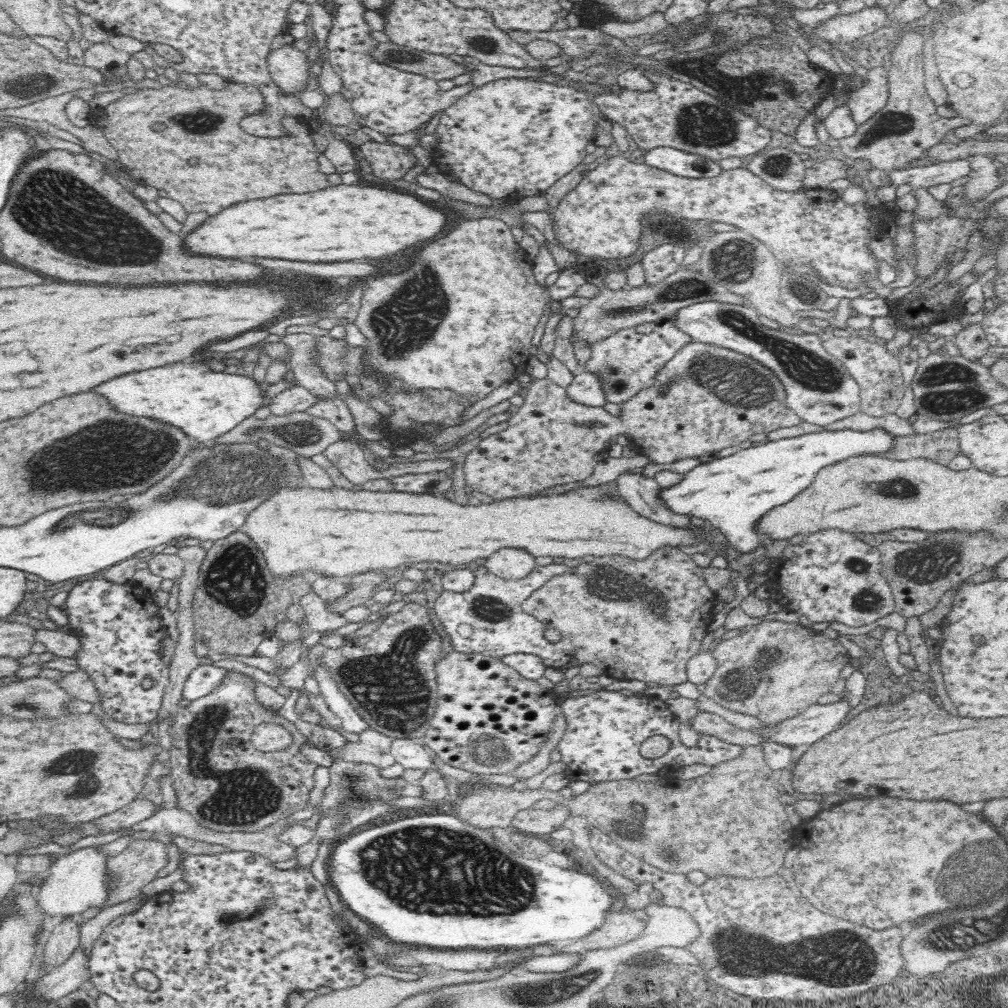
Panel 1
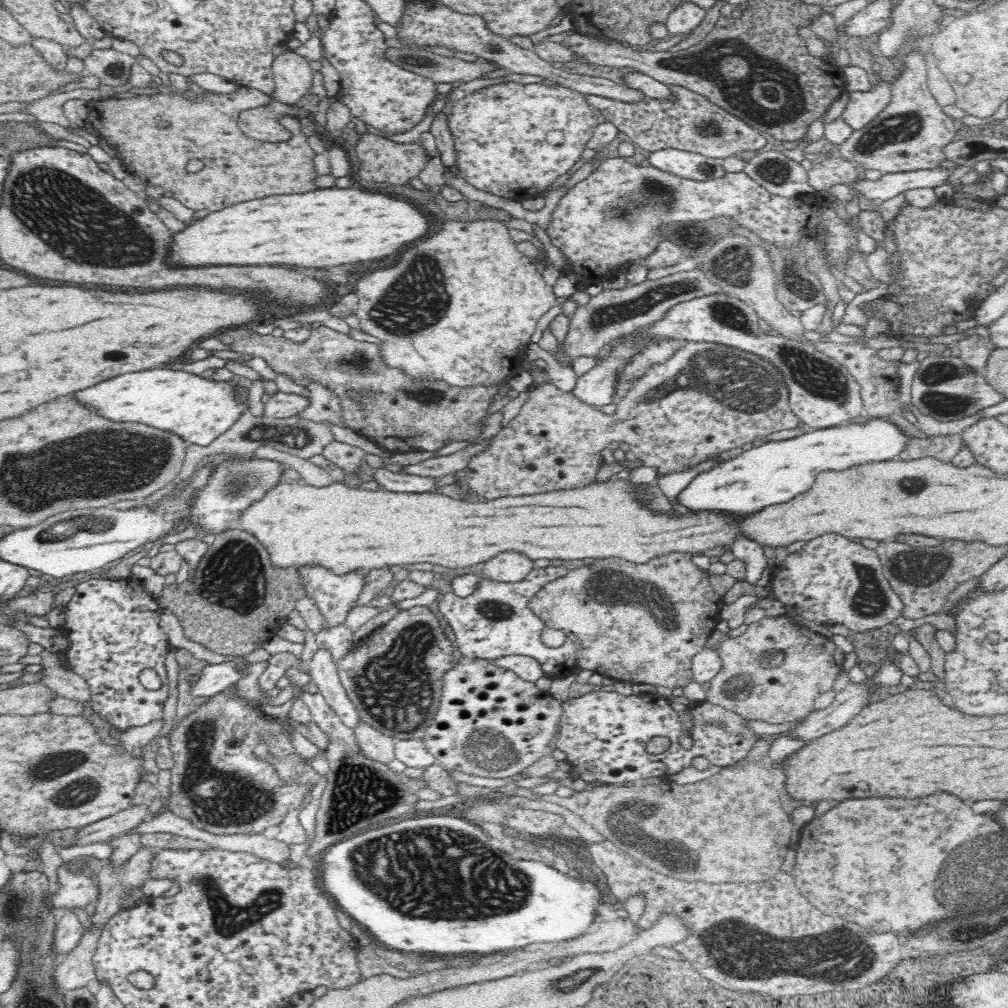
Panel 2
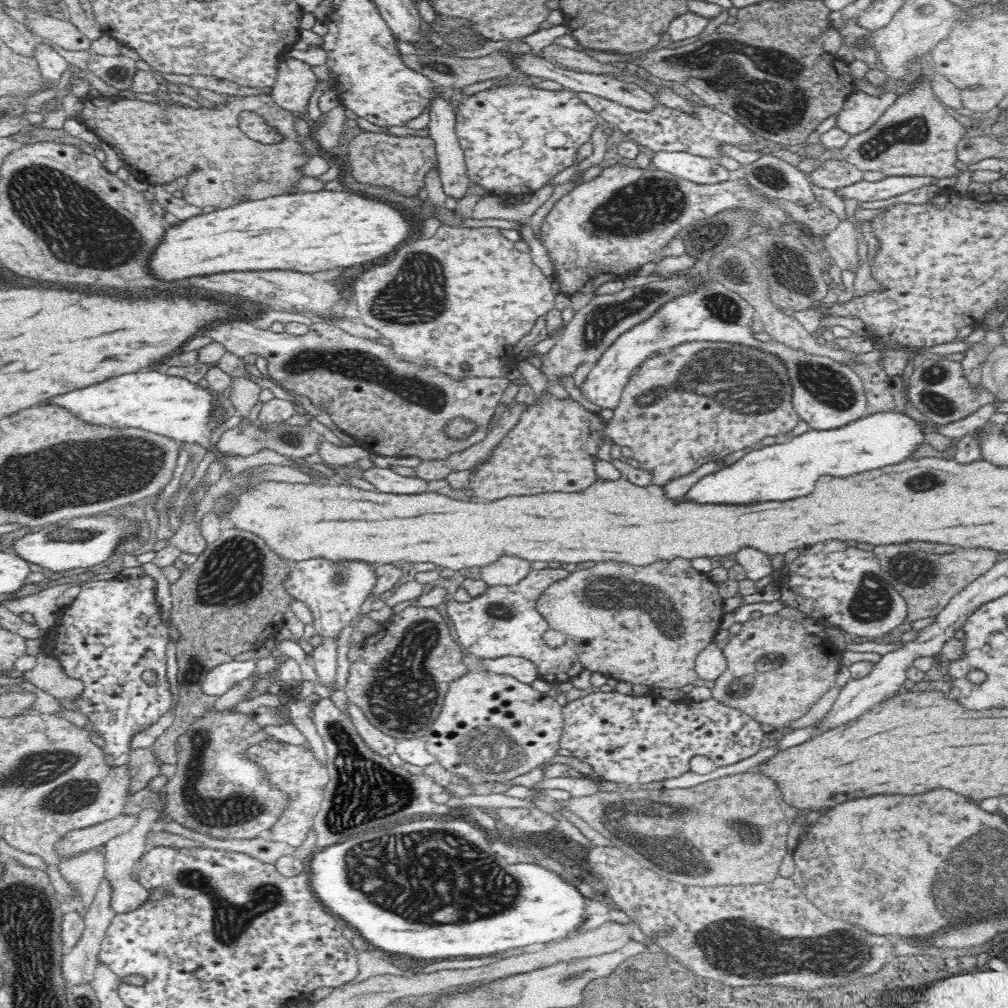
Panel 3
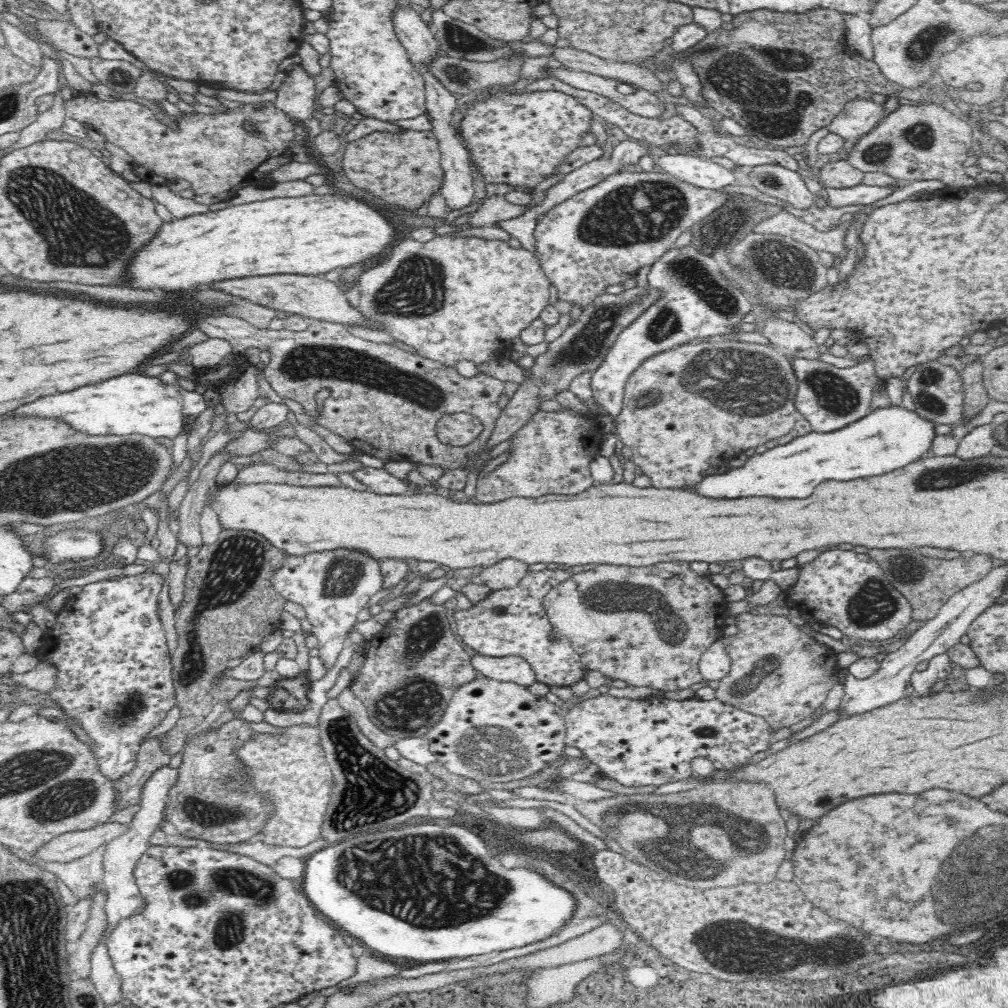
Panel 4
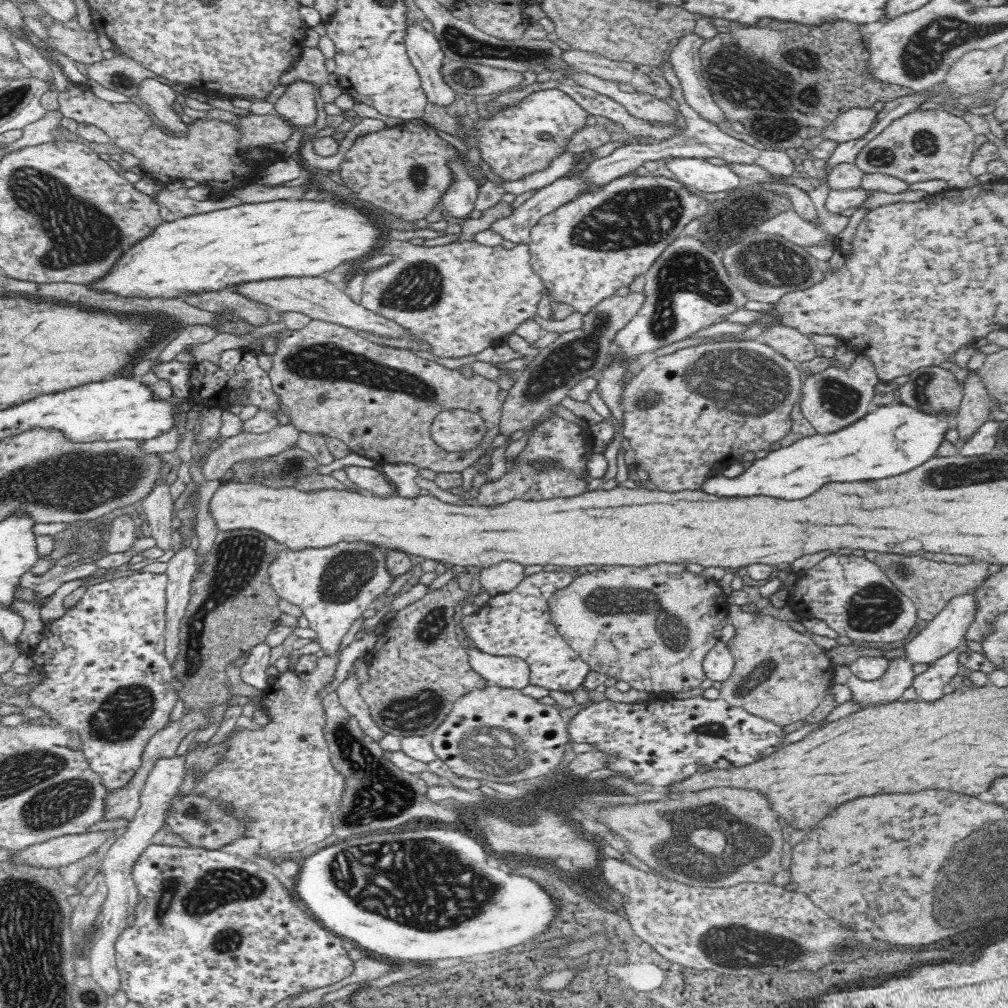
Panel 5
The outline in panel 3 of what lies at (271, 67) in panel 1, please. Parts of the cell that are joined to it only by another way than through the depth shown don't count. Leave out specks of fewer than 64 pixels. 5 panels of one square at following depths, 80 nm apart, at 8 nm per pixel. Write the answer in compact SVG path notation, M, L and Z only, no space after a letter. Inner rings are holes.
M290 57L276 66L276 80L271 88L274 102L294 115L305 115L308 98L312 96L318 77L305 61Z

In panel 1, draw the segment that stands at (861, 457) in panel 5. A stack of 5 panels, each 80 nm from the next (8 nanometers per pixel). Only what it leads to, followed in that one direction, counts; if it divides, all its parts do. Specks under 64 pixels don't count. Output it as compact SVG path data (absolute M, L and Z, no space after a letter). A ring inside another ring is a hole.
M854 430L821 431L782 440L769 441L764 445L753 444L744 450L736 451L736 454L716 456L708 462L703 462L684 473L682 482L660 490L660 498L674 514L686 514L696 516L702 520L708 520L714 528L718 528L736 550L742 553L754 550L763 540L758 531L758 522L768 510L774 506L786 504L794 496L798 496L804 488L808 488L824 466L830 466L838 460L860 456L860 454L882 455L886 450L892 448L892 435L884 430L872 430L872 432L860 432Z

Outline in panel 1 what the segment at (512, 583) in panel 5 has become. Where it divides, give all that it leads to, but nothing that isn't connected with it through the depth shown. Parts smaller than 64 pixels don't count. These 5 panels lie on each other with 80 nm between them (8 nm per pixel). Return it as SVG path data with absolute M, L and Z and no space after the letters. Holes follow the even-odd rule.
M502 548L483 564L492 574L508 580L526 578L536 568L536 558L526 550L518 548Z

